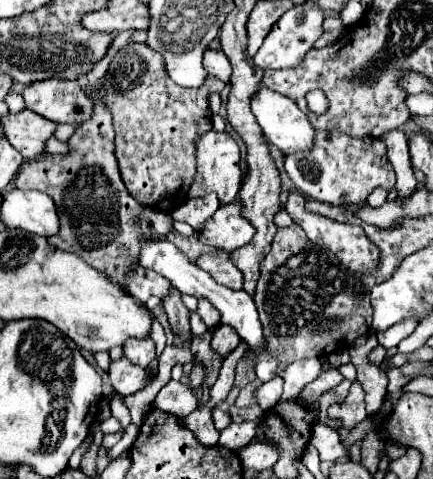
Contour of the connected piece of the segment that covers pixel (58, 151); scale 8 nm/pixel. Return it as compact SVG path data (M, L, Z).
M56 137L52 139L52 141L48 141L48 145L46 145L46 153L50 151L50 155L66 155L66 153L70 153L70 145L68 143L62 143L62 141L58 141Z

